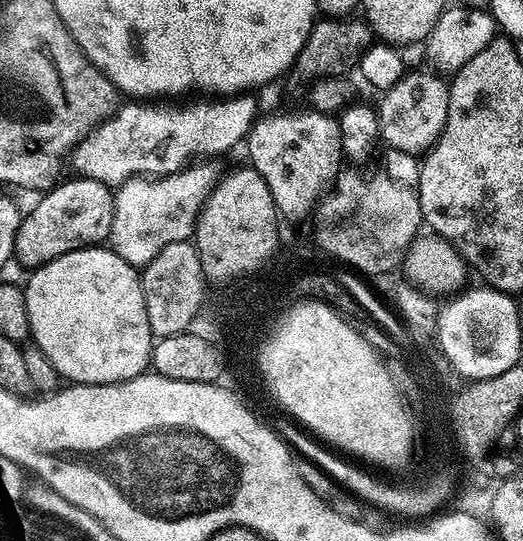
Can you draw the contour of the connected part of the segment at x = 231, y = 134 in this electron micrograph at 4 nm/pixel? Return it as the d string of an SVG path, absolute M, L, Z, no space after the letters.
M229 95L224 99L201 99L198 105L190 109L160 109L157 103L122 104L112 117L97 126L77 145L71 161L85 165L84 176L90 181L102 181L107 187L120 187L124 181L138 175L164 175L184 169L200 153L221 153L232 145L246 140L253 122L258 116L257 101L253 95Z

